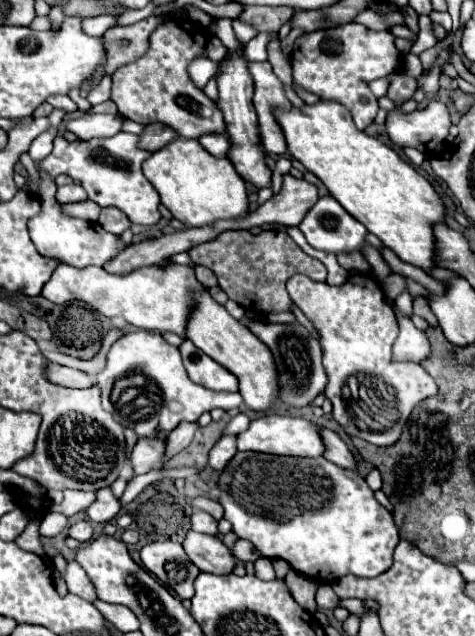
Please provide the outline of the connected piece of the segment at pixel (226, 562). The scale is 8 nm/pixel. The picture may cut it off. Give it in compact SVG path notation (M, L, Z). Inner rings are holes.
M188 530L182 546L184 546L188 558L202 572L224 574L224 572L232 572L232 568L234 568L230 550L224 546L224 542L218 536Z

